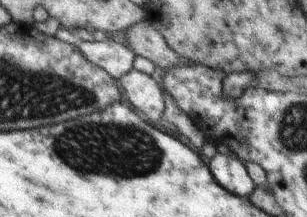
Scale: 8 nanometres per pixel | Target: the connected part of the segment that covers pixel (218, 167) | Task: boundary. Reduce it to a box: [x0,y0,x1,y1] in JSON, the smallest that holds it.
[209,149,255,198]

